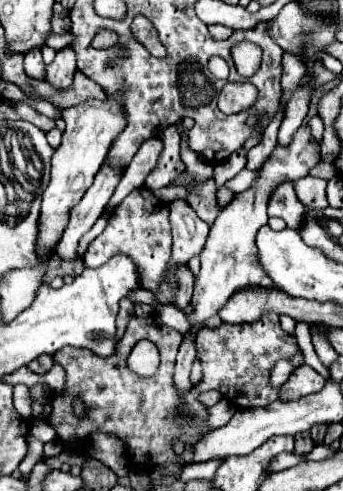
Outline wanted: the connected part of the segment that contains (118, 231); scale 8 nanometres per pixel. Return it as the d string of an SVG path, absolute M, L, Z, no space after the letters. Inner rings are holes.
M137 188L123 200L123 204L117 206L117 212L111 216L111 222L107 224L103 234L97 236L89 244L89 248L83 256L83 262L89 268L99 268L113 256L123 254L133 260L141 288L157 292L157 288L163 282L173 284L173 280L177 280L177 284L173 284L173 288L177 288L175 304L179 306L179 310L185 310L185 306L189 304L191 294L193 294L195 278L193 278L193 272L189 270L189 266L173 268L173 264L171 264L171 232L169 230L171 230L171 226L169 226L168 205L164 206L163 202L159 202L159 198L155 198L149 188ZM133 220L139 220L139 222L133 224Z

